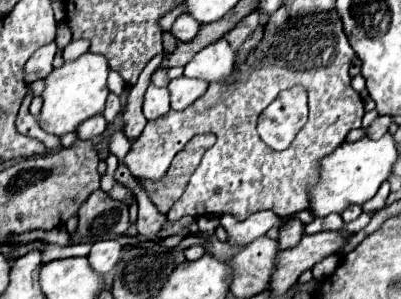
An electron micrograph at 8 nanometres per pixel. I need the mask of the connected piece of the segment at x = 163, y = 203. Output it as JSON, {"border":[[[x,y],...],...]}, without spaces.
{"border":[[[195,135],[181,151],[175,155],[173,163],[169,167],[169,171],[165,173],[165,177],[161,177],[161,181],[139,181],[139,185],[147,191],[149,199],[153,201],[153,205],[157,207],[159,213],[167,215],[171,205],[181,197],[181,193],[185,191],[189,177],[193,175],[193,171],[197,169],[203,153],[213,147],[215,137],[213,135]]]}

